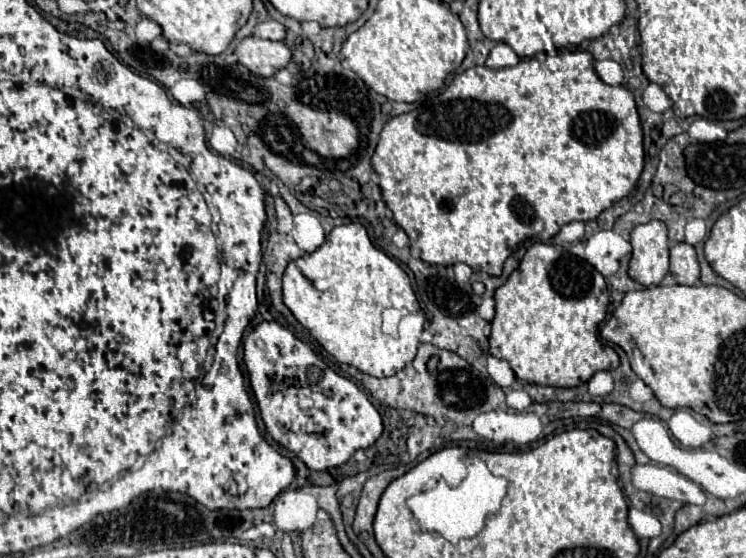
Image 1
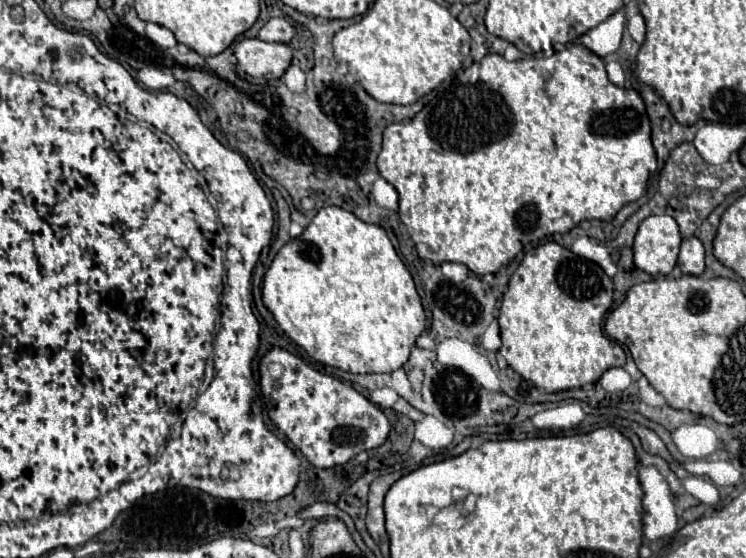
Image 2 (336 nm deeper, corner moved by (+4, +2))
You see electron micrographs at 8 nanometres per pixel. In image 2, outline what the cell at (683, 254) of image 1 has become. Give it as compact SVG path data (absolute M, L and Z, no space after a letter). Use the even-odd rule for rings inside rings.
M685 238L679 252L679 268L683 274L703 274L705 270L705 248L699 238Z

